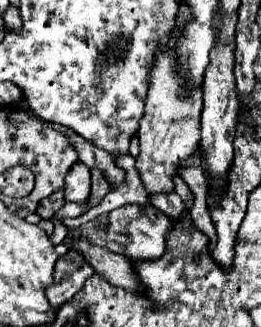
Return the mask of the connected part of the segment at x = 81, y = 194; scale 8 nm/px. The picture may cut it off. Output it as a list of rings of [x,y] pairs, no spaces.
[[[75,163],[65,177],[65,201],[77,201],[83,205],[91,193],[91,173],[85,163]]]

